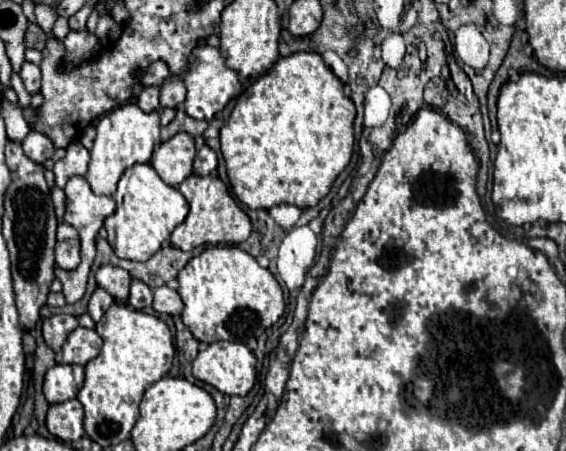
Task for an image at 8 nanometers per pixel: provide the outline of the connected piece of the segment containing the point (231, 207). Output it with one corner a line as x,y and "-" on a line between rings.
188,176
178,186
178,190
188,200
190,212
188,212
186,220
180,226
176,226
176,230
172,232
172,236
170,236
172,246
188,252
188,250
194,250
194,248
206,246
206,244
240,244
240,242
248,240
248,236
252,232
252,224
250,224
248,216
244,214
244,210
228,194
228,188
224,186
224,182
220,178

